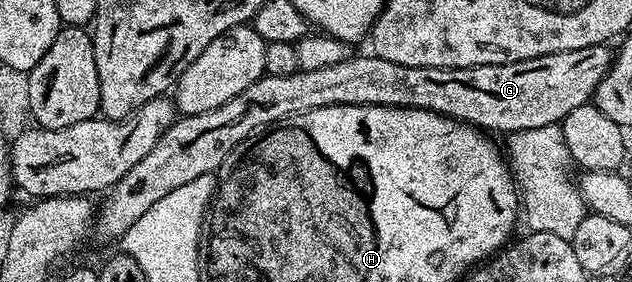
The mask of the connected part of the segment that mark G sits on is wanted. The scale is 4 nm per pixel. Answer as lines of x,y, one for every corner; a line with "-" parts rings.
603,44
600,46
593,46
592,48
576,48
568,52
552,52
544,56
536,56
532,60
524,60
523,62
513,62
512,64
496,64
495,66
473,66
472,68
452,68
445,70
444,68
408,68
408,64
392,64
392,60
384,60
383,58
376,58
369,53
345,58
340,64
330,64
328,68
316,68
315,70
300,70
295,74
288,76
272,76
266,74
260,80
256,80
252,84
248,84
248,88
244,88
244,92
240,92
240,96
232,96
232,100
228,100
228,104
220,104
220,108
212,108
212,112
200,112
199,114
187,114
179,117
173,122
169,128
164,132
164,136
160,136
160,140
156,142
156,148
152,148
152,152
148,152
148,156
144,156
144,160
140,160
140,164
136,164
136,168
132,168
132,172
125,174
115,186
110,187
106,198
96,210
96,234
102,238
114,238
120,240
124,236
124,232
128,232
128,228
132,228
132,224
136,224
136,220
140,220
140,216
144,216
144,212
148,212
148,208
152,208
152,204
156,204
156,200
161,200
162,197
168,196
168,192
172,192
172,188
180,188
183,184
189,184
192,180
196,180
196,176
204,176
205,174
214,174
222,166
222,162
232,152
234,146
239,146
242,141
250,134
255,134
257,130
264,130
271,126
274,122
282,122
286,118
291,118
297,114
303,114
309,110
316,108
324,108
325,106
403,106
404,108
416,108
417,110
435,110
438,114
443,114
445,118
456,118
459,122
469,122
471,126
481,128
486,132
494,132
490,130
506,130
505,132
513,132
516,130
527,130
528,128
544,128
545,126
552,126
561,123
562,119
568,116
568,112
572,112
572,108
580,108
587,105
593,99
596,88
604,80
604,76
610,70
610,66
614,63
615,51
609,50
609,45

